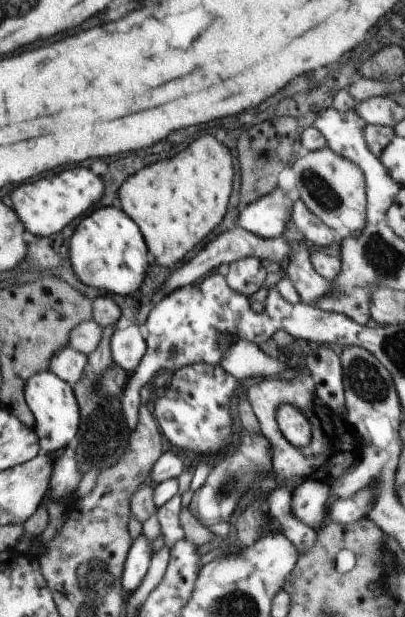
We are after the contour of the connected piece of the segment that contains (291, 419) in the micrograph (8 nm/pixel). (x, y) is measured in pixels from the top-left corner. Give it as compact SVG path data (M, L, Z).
M281 403L276 423L284 437L296 447L307 447L312 441L312 426L296 405Z

